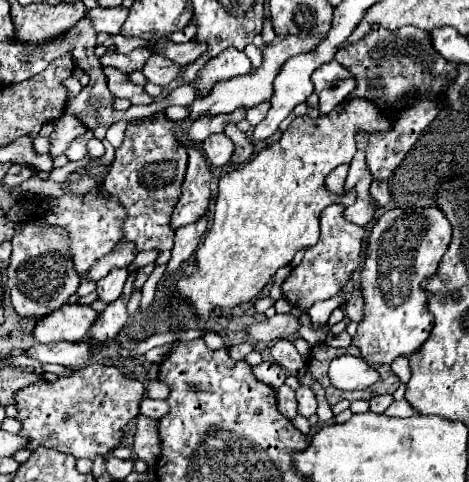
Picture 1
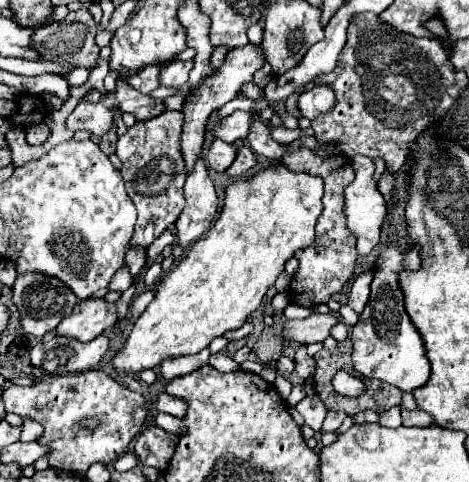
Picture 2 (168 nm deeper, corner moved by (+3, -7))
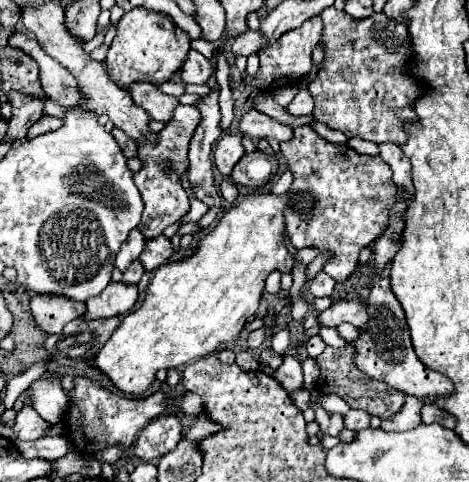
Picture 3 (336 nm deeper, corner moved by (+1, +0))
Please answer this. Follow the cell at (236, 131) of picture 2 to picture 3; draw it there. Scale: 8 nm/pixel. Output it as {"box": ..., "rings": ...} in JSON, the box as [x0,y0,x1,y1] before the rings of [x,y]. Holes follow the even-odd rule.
{"box":[239,110,293,142],"rings":[[[249,110],[241,118],[239,130],[243,136],[249,136],[253,140],[275,138],[277,142],[283,142],[283,140],[291,140],[291,136],[293,136],[293,128],[289,124],[281,124],[275,118],[261,114],[257,110]]]}

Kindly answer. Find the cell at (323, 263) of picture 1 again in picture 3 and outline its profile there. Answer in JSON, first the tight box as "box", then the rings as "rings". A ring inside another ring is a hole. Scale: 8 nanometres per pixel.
{"box":[281,126,397,284],"rings":[[[311,126],[295,128],[293,140],[281,142],[281,154],[287,158],[293,172],[291,194],[299,192],[315,198],[315,210],[311,216],[297,216],[293,204],[285,210],[285,228],[291,234],[291,242],[297,248],[315,246],[321,250],[333,250],[335,258],[325,264],[323,272],[341,284],[359,264],[359,252],[365,246],[371,246],[387,228],[397,192],[391,168],[383,164],[381,156],[357,154],[347,144],[329,144]]]}

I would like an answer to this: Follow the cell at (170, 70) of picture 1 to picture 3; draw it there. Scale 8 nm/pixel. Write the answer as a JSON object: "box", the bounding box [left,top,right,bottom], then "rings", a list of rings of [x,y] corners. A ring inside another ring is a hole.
{"box":[181,50,213,84],"rings":[[[189,50],[189,58],[183,64],[181,80],[185,84],[205,84],[213,76],[213,64],[209,58],[199,54],[197,50]]]}

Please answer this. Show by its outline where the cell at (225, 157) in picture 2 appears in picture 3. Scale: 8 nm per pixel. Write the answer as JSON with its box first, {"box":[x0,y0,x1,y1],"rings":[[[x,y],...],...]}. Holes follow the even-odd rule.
{"box":[215,134,245,176],"rings":[[[225,134],[217,146],[215,146],[215,166],[223,176],[229,176],[233,166],[241,160],[241,156],[245,154],[243,146],[241,146],[241,136],[239,134]]]}

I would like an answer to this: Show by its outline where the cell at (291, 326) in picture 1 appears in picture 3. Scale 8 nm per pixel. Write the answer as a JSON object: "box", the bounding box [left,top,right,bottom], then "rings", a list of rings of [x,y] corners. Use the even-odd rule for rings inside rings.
{"box":[319,300,369,328],"rings":[[[339,300],[319,316],[321,326],[331,326],[337,328],[341,322],[349,322],[355,328],[367,328],[369,324],[369,314],[367,314],[367,304],[357,302],[357,300]]]}

